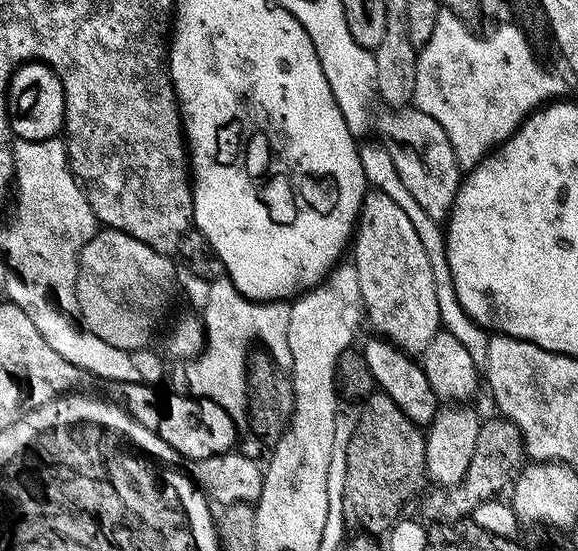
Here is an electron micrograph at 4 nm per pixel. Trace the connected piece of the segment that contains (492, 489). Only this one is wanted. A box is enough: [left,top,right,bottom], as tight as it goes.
[424,418,527,521]

